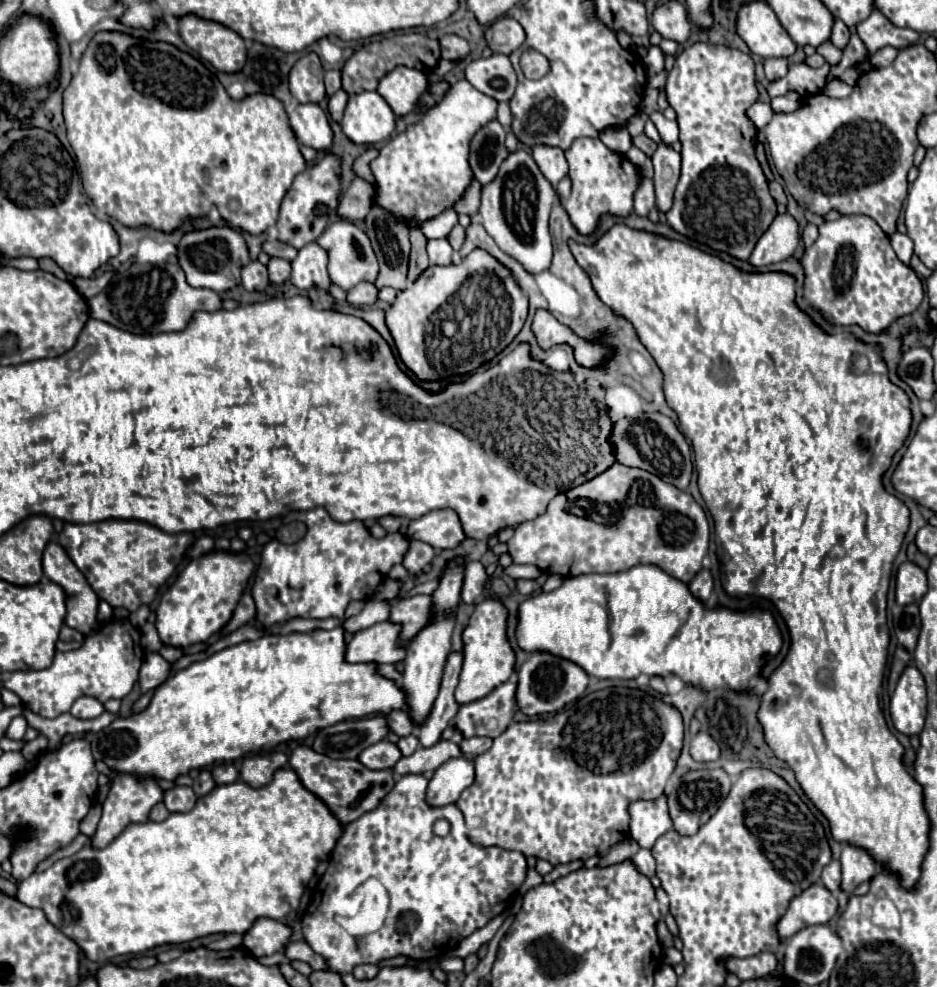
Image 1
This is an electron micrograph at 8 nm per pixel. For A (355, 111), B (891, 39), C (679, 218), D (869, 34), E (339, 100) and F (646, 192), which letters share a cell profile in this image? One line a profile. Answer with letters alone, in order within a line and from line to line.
A
B D
C
E
F

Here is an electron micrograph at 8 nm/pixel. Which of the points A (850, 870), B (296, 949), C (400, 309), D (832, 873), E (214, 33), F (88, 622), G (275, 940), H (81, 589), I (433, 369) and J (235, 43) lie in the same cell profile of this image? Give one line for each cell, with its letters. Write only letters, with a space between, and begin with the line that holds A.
A
B
C I
D
E J
F H
G

